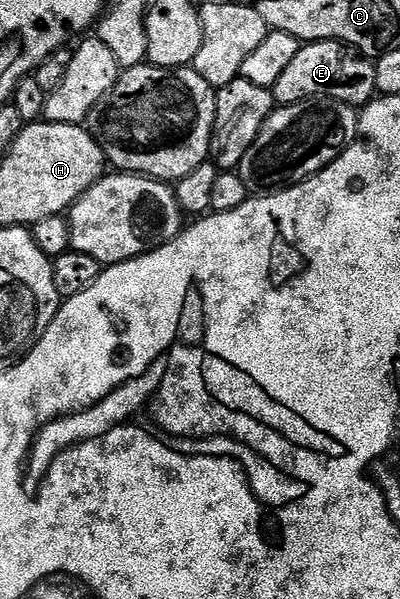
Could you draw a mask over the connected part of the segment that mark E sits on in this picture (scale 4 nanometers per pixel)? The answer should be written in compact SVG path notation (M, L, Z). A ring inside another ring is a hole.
M309 42L300 45L297 56L277 80L273 93L279 106L332 98L334 102L362 108L376 97L376 84L375 62L355 47L344 46L342 42Z

